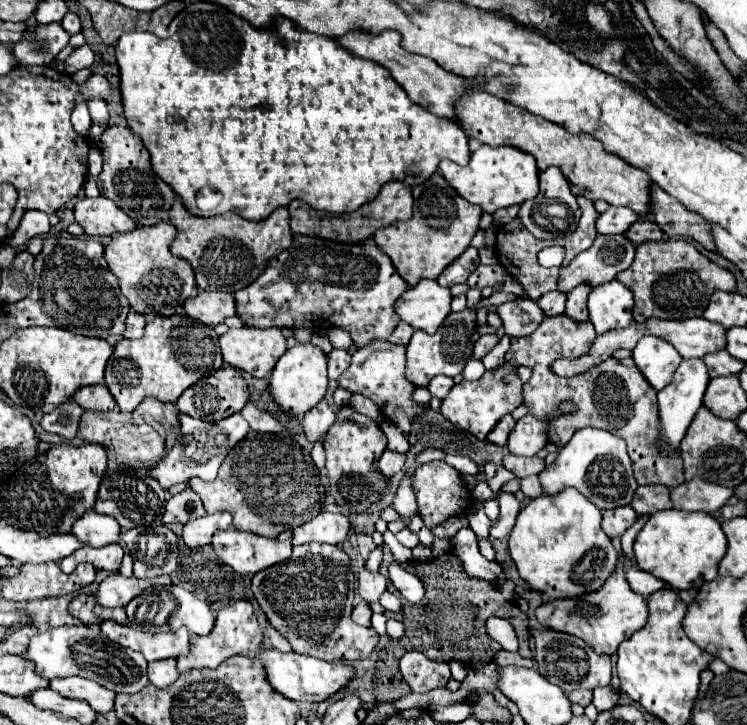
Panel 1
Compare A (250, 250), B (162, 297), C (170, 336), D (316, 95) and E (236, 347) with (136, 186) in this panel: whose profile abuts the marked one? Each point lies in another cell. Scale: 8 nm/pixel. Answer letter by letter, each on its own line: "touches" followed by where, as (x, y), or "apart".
A: touches (170, 207)
B: touches (153, 224)
C: apart
D: touches (150, 160)
E: apart

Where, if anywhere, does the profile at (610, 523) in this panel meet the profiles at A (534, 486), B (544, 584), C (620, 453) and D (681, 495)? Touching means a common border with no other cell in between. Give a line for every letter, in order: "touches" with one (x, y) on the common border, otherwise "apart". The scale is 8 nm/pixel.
A: apart
B: touches (601, 527)
C: touches (616, 507)
D: apart

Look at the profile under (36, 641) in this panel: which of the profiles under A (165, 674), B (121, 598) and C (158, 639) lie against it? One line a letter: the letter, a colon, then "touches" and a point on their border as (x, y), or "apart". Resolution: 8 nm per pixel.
A: touches (146, 673)
B: apart
C: touches (123, 646)

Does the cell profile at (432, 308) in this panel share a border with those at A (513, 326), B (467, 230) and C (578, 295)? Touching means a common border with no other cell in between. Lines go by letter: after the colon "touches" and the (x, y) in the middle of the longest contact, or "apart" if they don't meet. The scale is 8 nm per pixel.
A: apart
B: touches (422, 279)
C: apart

